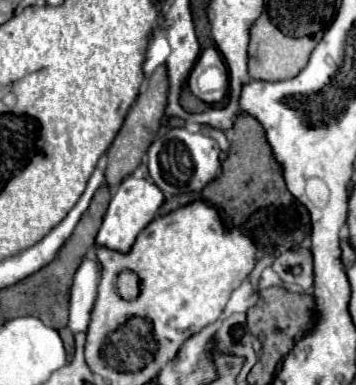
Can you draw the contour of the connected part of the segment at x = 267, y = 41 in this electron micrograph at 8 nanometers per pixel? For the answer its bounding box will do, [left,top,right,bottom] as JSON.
[248,16,314,80]

